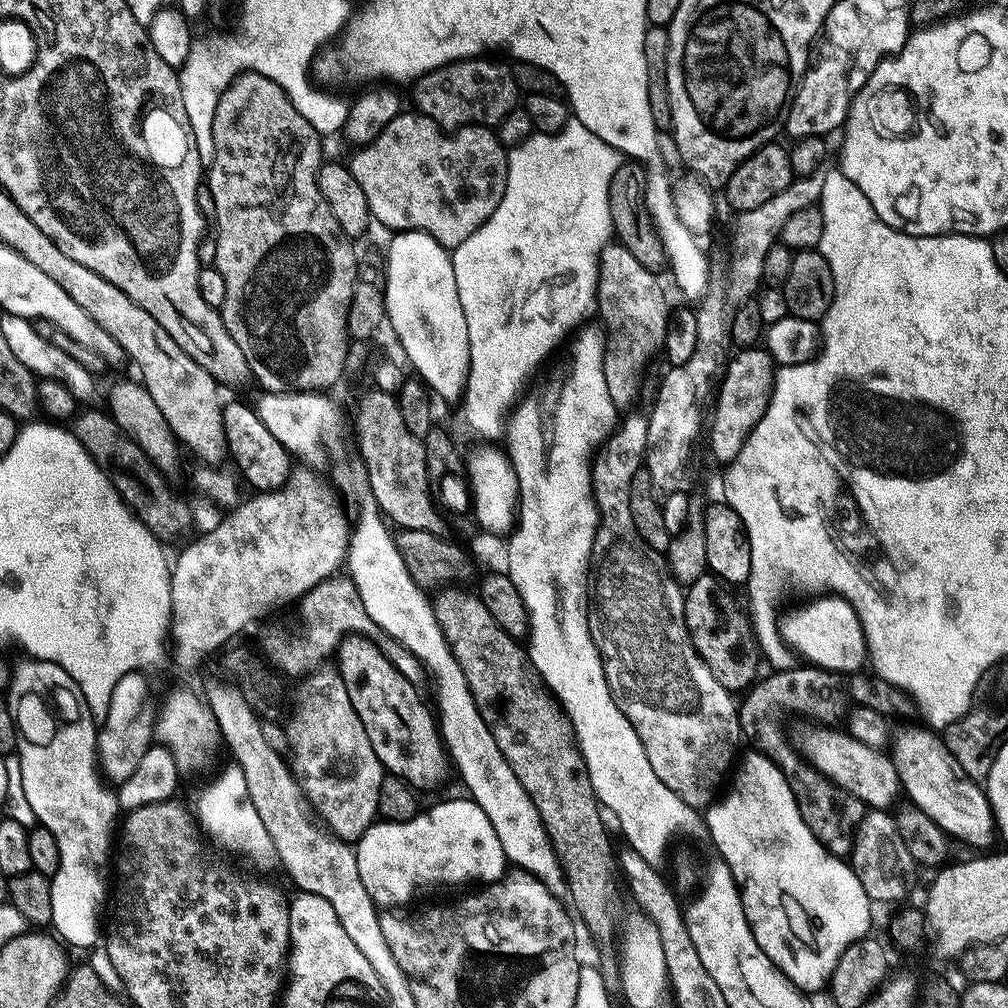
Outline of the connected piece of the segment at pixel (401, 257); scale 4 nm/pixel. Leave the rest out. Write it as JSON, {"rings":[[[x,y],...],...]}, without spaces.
{"rings":[[[396,232],[388,244],[388,264],[384,268],[385,314],[387,327],[392,327],[402,351],[416,367],[415,375],[437,397],[459,401],[468,382],[468,331],[466,314],[462,314],[462,302],[458,298],[458,282],[454,282],[454,266],[449,249],[443,248],[425,232]]]}

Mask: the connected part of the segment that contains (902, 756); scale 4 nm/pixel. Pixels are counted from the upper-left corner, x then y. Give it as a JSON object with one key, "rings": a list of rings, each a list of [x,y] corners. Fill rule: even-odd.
{"rings":[[[927,726],[919,727],[900,728],[897,732],[895,729],[890,740],[890,755],[894,766],[898,770],[903,795],[911,803],[917,804],[926,814],[930,814],[930,818],[934,818],[936,825],[949,837],[955,838],[955,836],[958,836],[966,843],[980,848],[976,850],[987,849],[984,847],[991,842],[992,836],[994,837],[992,807],[988,801],[987,791],[977,781],[971,780],[966,774],[966,770],[962,770],[962,766],[958,766],[954,754],[950,754],[950,750],[944,744],[943,735],[937,734]]]}

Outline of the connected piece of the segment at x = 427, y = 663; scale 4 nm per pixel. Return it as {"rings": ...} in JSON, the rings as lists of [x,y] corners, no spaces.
{"rings":[[[368,502],[360,512],[360,521],[357,524],[355,521],[350,532],[347,575],[354,582],[362,598],[362,606],[366,606],[366,614],[370,614],[376,627],[407,648],[430,671],[431,677],[433,674],[436,678],[435,707],[438,709],[438,731],[442,743],[455,771],[456,768],[460,771],[468,787],[467,795],[478,806],[482,806],[482,814],[490,818],[490,826],[494,826],[494,834],[498,834],[498,842],[502,842],[505,861],[537,876],[555,896],[563,897],[566,892],[564,870],[548,840],[538,810],[526,794],[522,782],[518,782],[514,770],[510,770],[502,750],[498,750],[491,727],[480,717],[466,676],[462,674],[462,666],[458,666],[438,626],[432,600],[424,597],[427,596],[425,589],[418,587],[414,578],[410,578],[406,562],[402,562],[402,556],[398,554],[393,533],[388,533],[387,527],[385,517],[375,503]]]}

